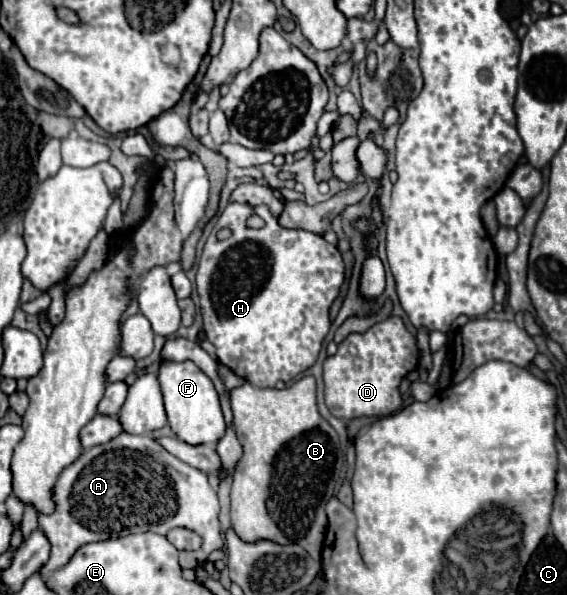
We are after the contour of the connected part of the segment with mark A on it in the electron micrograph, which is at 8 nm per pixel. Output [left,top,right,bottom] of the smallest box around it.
[39,433,223,577]

